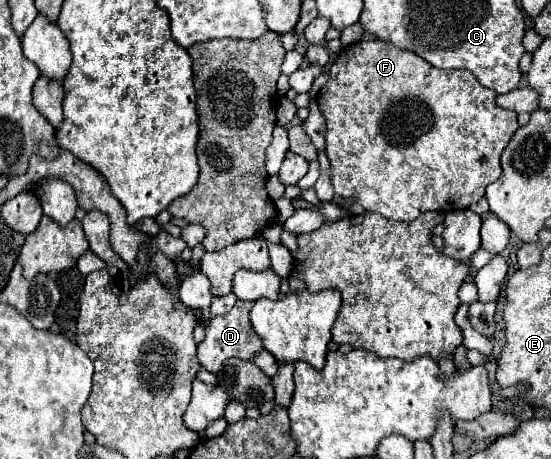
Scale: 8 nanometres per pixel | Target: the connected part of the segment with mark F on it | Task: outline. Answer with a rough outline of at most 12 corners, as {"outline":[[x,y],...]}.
{"outline":[[380,39],[316,101],[334,193],[466,209],[520,127],[472,71]]}

